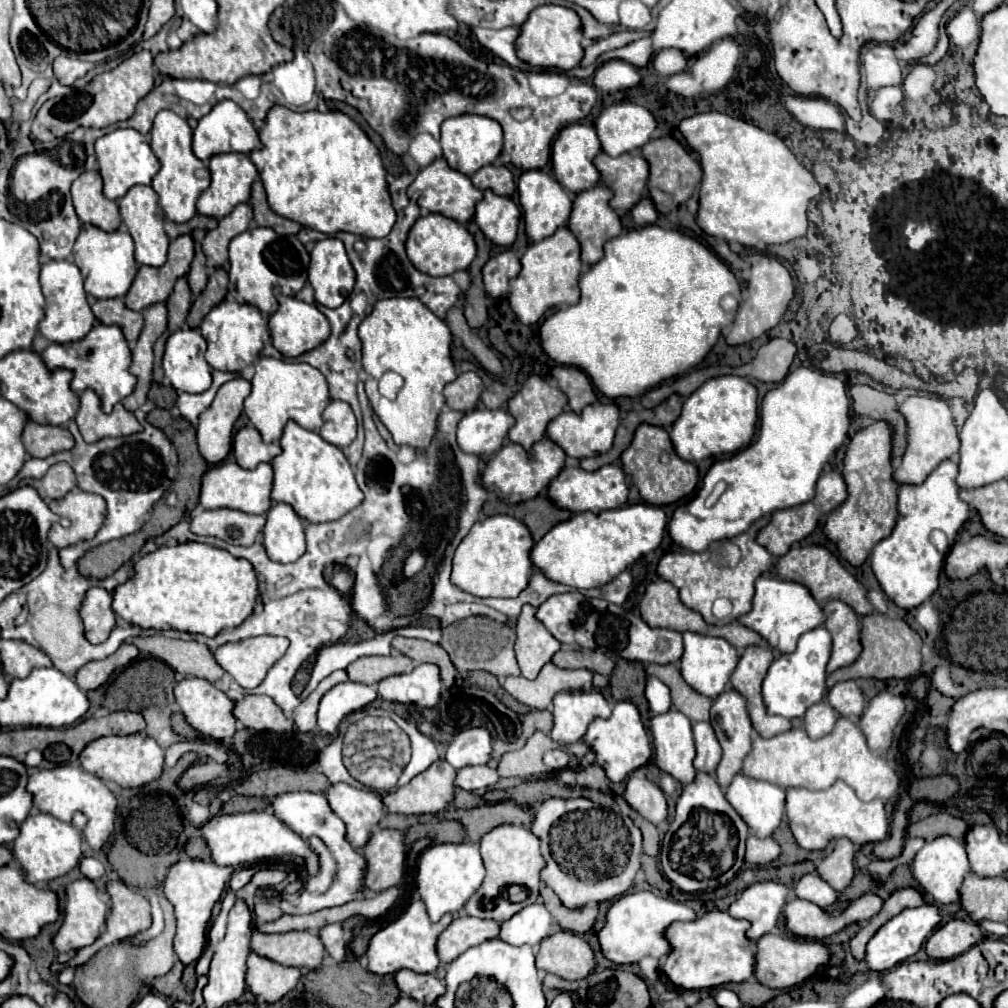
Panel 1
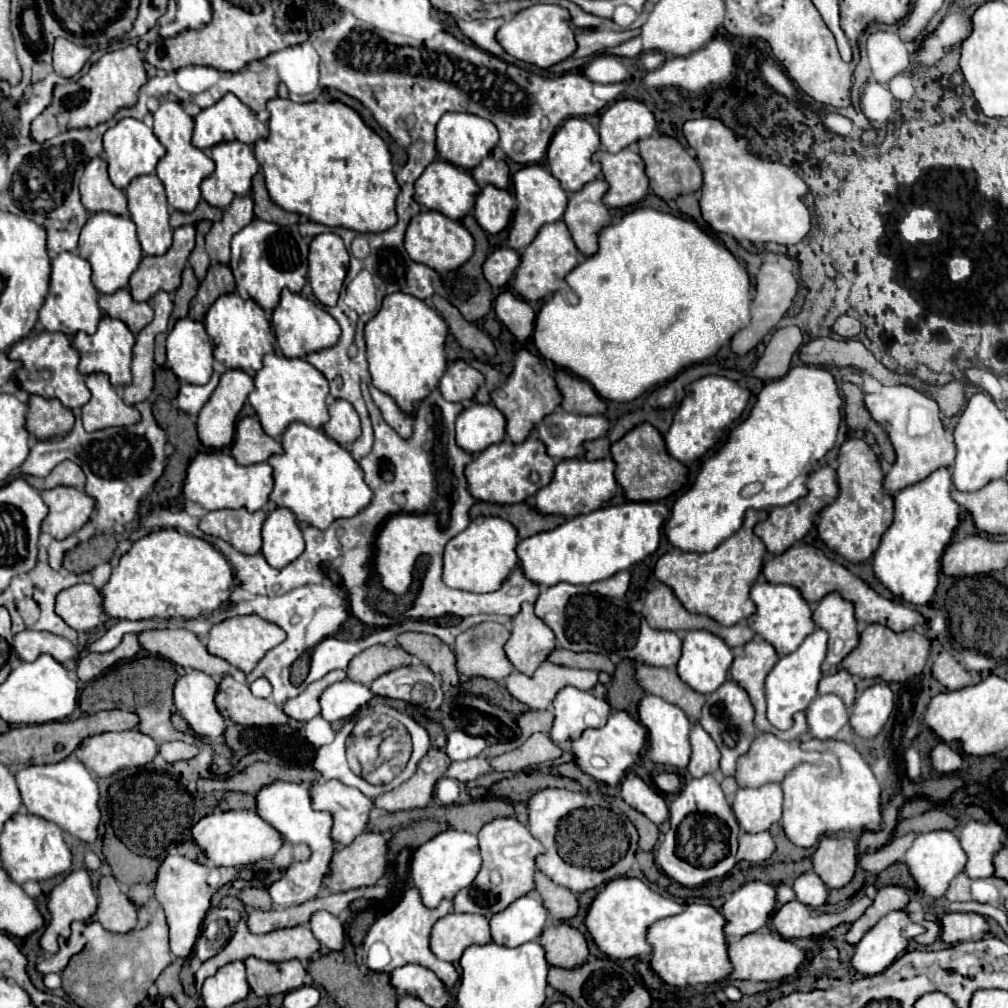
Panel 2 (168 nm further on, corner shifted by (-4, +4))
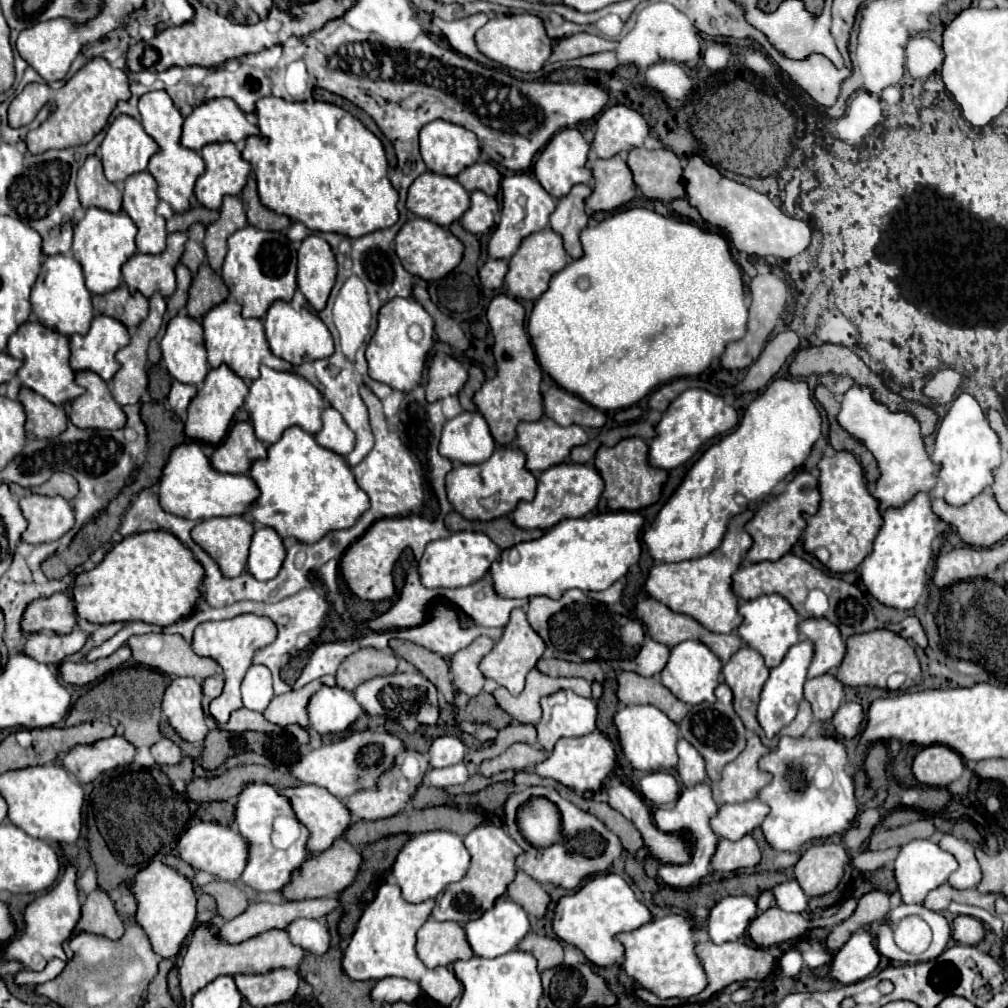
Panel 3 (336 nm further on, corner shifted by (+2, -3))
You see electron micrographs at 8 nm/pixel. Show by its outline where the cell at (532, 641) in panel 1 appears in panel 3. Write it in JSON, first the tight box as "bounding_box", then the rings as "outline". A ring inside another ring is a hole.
{"bounding_box":[480,609,546,695],"outline":[[[514,609],[510,613],[508,625],[504,627],[502,639],[494,645],[494,649],[488,653],[488,657],[484,657],[484,661],[480,663],[480,669],[486,677],[490,677],[498,685],[506,687],[512,695],[520,695],[524,689],[524,679],[526,679],[528,671],[536,667],[536,661],[542,657],[544,649],[546,649],[546,645],[544,645],[542,637],[528,625],[526,613],[522,609]]]}

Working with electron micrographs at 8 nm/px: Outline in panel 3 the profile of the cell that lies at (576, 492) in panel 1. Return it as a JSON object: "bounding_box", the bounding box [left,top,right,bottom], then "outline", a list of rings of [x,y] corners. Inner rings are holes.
{"bounding_box":[512,461,604,529],"outline":[[[570,461],[560,463],[540,473],[536,497],[532,501],[520,501],[518,509],[512,513],[512,519],[522,529],[552,529],[568,517],[584,517],[594,511],[602,491],[604,481],[592,465],[578,465]]]}

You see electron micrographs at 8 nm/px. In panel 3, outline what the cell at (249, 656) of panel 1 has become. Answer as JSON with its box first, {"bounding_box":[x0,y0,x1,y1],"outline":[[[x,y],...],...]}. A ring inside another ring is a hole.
{"bounding_box":[192,615,278,723],"outline":[[[238,615],[238,617],[226,619],[226,621],[200,623],[196,627],[194,641],[192,641],[194,651],[200,657],[212,657],[214,661],[218,661],[218,665],[224,669],[224,677],[226,677],[226,685],[224,685],[222,695],[210,703],[210,715],[218,723],[226,723],[232,711],[243,707],[240,684],[242,683],[242,679],[244,679],[244,673],[252,665],[254,653],[258,649],[270,645],[276,639],[276,635],[278,635],[276,625],[268,617],[260,617],[260,615]]]}

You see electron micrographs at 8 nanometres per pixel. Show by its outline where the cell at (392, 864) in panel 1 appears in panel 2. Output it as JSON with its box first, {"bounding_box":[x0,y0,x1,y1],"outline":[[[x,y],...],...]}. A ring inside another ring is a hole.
{"bounding_box":[324,832,389,892],"outline":[[[362,832],[350,846],[338,848],[334,852],[334,858],[330,860],[330,874],[324,878],[324,888],[332,892],[344,892],[362,886],[374,886],[389,871],[387,853],[388,845],[386,849],[386,838],[382,834]]]}

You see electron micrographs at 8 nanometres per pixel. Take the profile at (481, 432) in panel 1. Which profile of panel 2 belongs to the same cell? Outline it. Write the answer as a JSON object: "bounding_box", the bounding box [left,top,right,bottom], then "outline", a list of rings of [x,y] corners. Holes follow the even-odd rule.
{"bounding_box":[456,404,506,454],"outline":[[[472,404],[456,418],[456,444],[468,454],[504,440],[506,420],[494,404]]]}

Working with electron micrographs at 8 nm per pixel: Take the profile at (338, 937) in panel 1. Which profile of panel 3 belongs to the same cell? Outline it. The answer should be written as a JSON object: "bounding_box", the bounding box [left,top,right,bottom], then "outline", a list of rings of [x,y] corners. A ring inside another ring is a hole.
{"bounding_box":[286,919,330,955],"outline":[[[296,919],[292,925],[286,929],[292,943],[302,947],[304,951],[322,955],[330,947],[330,931],[324,921],[316,919]]]}

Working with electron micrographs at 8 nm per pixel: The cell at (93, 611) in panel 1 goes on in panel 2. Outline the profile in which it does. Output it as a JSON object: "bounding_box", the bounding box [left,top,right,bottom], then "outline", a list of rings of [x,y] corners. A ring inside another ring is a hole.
{"bounding_box":[54,584,102,632],"outline":[[[74,584],[62,590],[54,610],[76,632],[94,632],[102,624],[102,596],[92,584]]]}

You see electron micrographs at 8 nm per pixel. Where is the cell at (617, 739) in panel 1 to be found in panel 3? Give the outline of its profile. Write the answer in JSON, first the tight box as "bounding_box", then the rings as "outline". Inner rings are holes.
{"bounding_box":[536,729,616,791],"outline":[[[596,729],[594,733],[584,737],[560,739],[552,755],[544,763],[536,765],[536,773],[540,777],[552,777],[574,791],[598,791],[602,783],[608,779],[608,775],[614,771],[614,767],[616,767],[614,743],[602,731]]]}

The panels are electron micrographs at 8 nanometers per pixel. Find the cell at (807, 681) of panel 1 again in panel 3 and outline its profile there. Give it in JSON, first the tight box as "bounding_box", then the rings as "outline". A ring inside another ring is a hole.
{"bounding_box":[758,641,814,739],"outline":[[[800,641],[798,645],[794,645],[784,661],[770,669],[770,677],[768,681],[764,683],[764,689],[762,689],[762,695],[760,695],[760,705],[758,705],[758,723],[760,727],[764,729],[766,737],[772,739],[780,733],[782,727],[790,725],[792,719],[796,717],[796,711],[798,711],[798,703],[804,699],[804,693],[802,693],[802,687],[804,687],[804,681],[806,681],[806,671],[810,667],[810,661],[814,657],[814,645],[812,641]]]}

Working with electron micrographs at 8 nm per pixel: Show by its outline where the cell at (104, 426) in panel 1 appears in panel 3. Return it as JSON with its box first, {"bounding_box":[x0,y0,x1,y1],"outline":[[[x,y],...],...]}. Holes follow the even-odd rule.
{"bounding_box":[70,371,126,429],"outline":[[[78,371],[76,383],[86,391],[72,401],[70,421],[78,429],[122,429],[126,415],[112,399],[106,381],[92,371]]]}

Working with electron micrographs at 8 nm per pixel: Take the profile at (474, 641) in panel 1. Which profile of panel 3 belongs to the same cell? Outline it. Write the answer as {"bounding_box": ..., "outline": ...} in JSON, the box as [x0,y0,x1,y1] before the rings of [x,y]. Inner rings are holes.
{"bounding_box":[450,635,494,697],"outline":[[[482,635],[482,637],[476,637],[468,647],[452,655],[450,671],[458,691],[466,693],[468,697],[474,697],[482,691],[486,683],[486,675],[480,671],[478,665],[492,651],[492,647],[494,647],[494,641]]]}

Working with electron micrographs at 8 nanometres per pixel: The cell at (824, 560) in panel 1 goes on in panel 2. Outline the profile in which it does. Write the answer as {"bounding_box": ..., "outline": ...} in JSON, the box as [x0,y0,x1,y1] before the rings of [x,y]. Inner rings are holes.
{"bounding_box":[762,544,924,632],"outline":[[[794,544],[784,554],[766,560],[762,566],[762,576],[772,584],[788,584],[788,586],[798,588],[806,602],[820,602],[826,594],[838,592],[842,598],[854,604],[854,616],[860,624],[882,624],[882,626],[892,628],[894,632],[910,630],[916,624],[924,624],[924,616],[920,612],[878,596],[864,580],[854,576],[842,564],[826,558],[822,550],[808,546],[808,544]]]}

